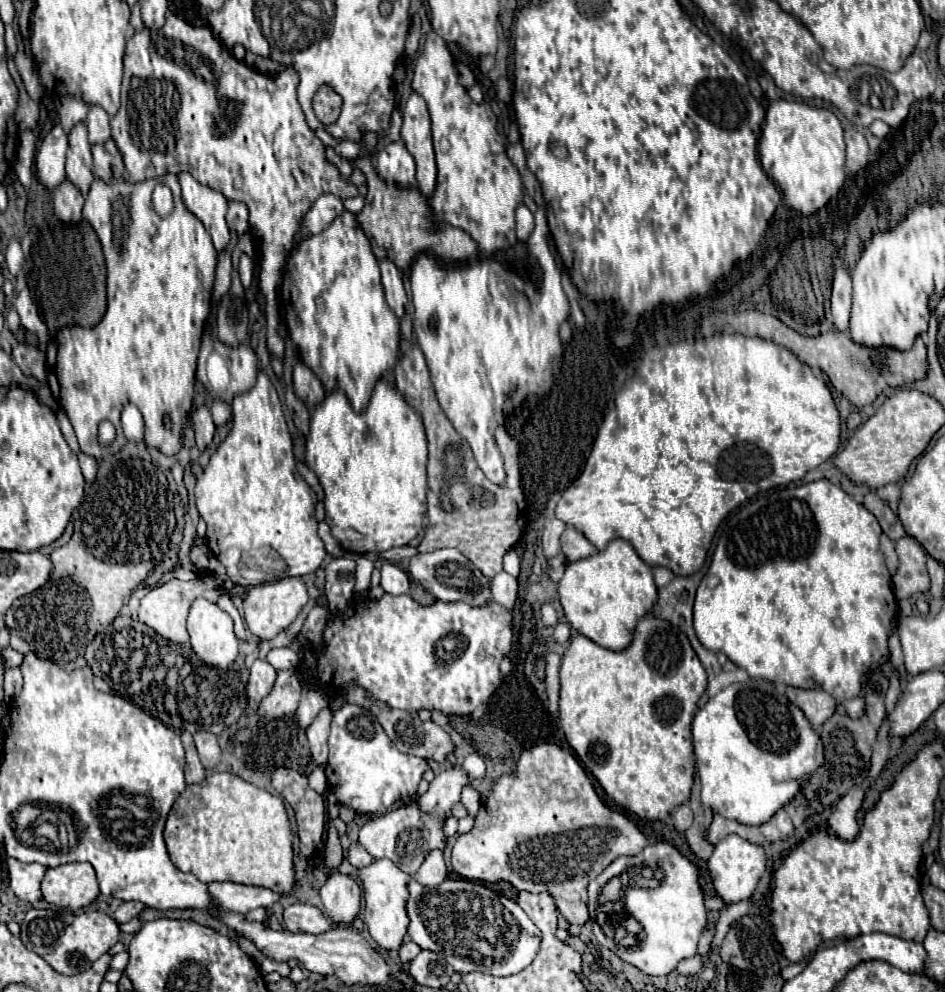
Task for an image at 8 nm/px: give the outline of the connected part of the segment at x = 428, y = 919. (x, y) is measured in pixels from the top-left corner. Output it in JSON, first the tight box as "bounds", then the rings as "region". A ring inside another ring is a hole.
{"bounds":[407,878,541,976],"region":[[[447,878],[437,888],[425,888],[419,882],[411,880],[409,882],[409,902],[407,902],[411,924],[409,924],[407,934],[421,948],[433,950],[435,954],[445,958],[455,968],[455,972],[485,972],[493,976],[517,974],[519,970],[527,968],[533,962],[539,950],[541,932],[537,930],[537,926],[531,922],[531,918],[521,910],[521,906],[515,900],[499,896],[495,892],[491,892],[491,918],[489,918],[485,912],[487,894],[489,894],[489,888],[485,888],[479,882],[469,882],[463,878]]]}

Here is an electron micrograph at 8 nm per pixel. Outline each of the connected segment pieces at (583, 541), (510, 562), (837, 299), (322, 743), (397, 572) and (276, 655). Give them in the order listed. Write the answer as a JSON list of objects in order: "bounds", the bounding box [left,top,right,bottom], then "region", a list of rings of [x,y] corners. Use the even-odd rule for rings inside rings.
[{"bounds":[561,526,597,562],"region":[[[567,526],[565,532],[563,532],[563,536],[561,536],[561,550],[563,550],[563,554],[567,556],[569,562],[587,558],[589,554],[597,552],[597,548],[573,526]]]},{"bounds":[503,550,521,578],"region":[[[509,550],[509,552],[505,554],[505,558],[503,558],[503,570],[505,570],[507,574],[519,578],[519,564],[521,564],[521,560],[519,560],[519,556],[515,554],[515,550]]]},{"bounds":[831,266,851,330],"region":[[[843,266],[835,268],[833,274],[833,294],[831,294],[831,314],[837,330],[849,330],[849,308],[851,308],[851,278]]]},{"bounds":[305,706,333,766],"region":[[[327,706],[317,718],[315,722],[305,730],[307,732],[307,740],[309,740],[309,749],[313,760],[319,766],[327,764],[327,736],[329,736],[329,722],[331,722],[333,710]]]},{"bounds":[381,562,409,594],"region":[[[393,562],[381,566],[381,588],[389,594],[405,594],[409,590],[409,576]]]},{"bounds":[267,648,299,670],"region":[[[277,648],[267,654],[267,660],[277,668],[277,670],[295,670],[299,666],[297,652],[289,648]]]}]

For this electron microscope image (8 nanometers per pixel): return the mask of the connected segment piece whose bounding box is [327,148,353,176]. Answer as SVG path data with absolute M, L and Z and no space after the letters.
M327 148L327 158L329 158L339 170L347 170L347 176L351 176L351 172L353 172L353 164L351 164L347 158L339 156L333 148Z

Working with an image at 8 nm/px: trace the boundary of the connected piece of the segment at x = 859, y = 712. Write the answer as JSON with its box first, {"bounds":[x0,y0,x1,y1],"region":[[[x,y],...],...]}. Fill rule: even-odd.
{"bounds":[844,697,866,718],"region":[[[857,697],[844,702],[848,715],[852,718],[861,717],[866,711],[866,703],[863,697]]]}

